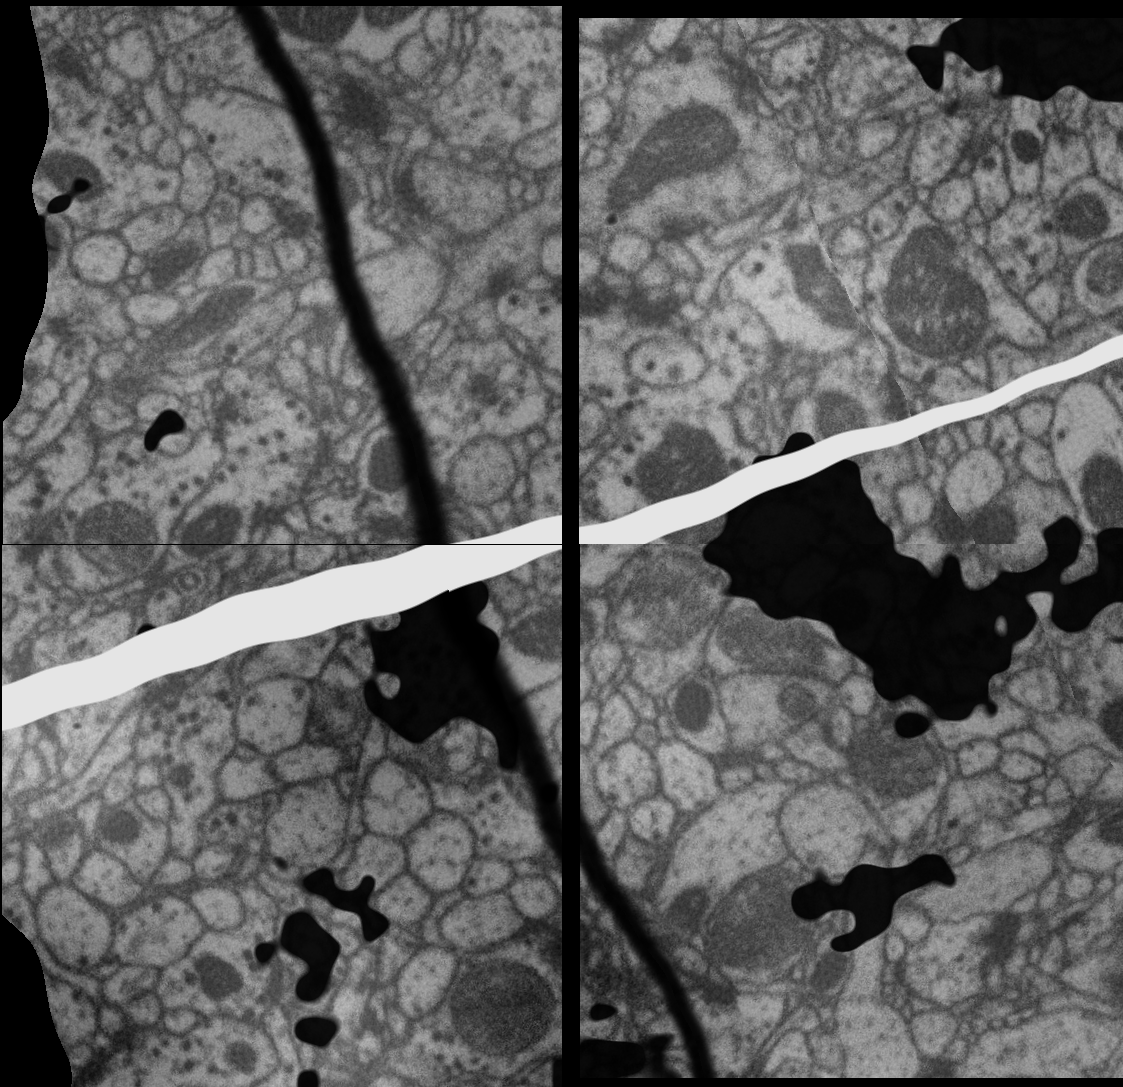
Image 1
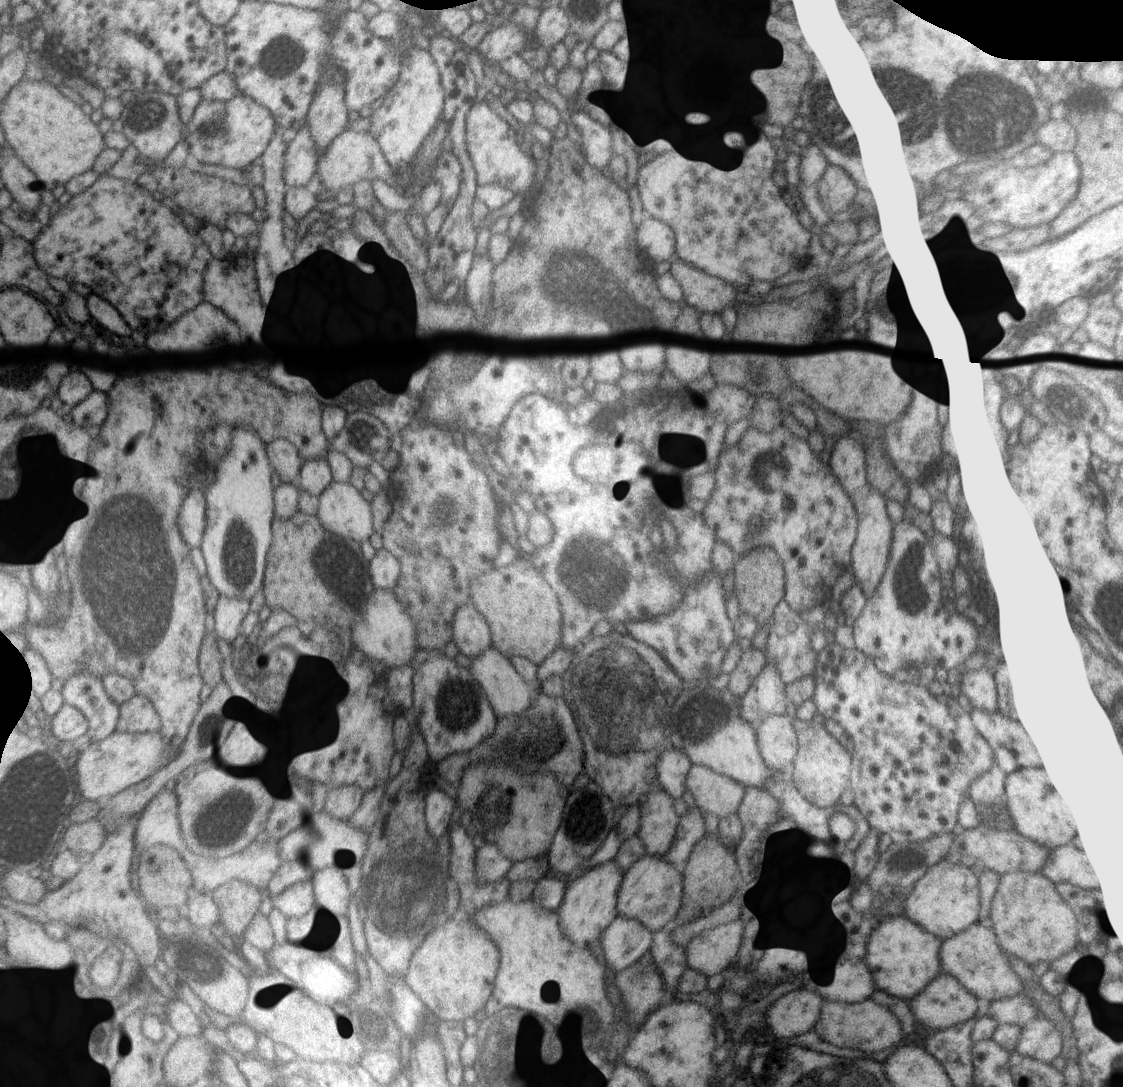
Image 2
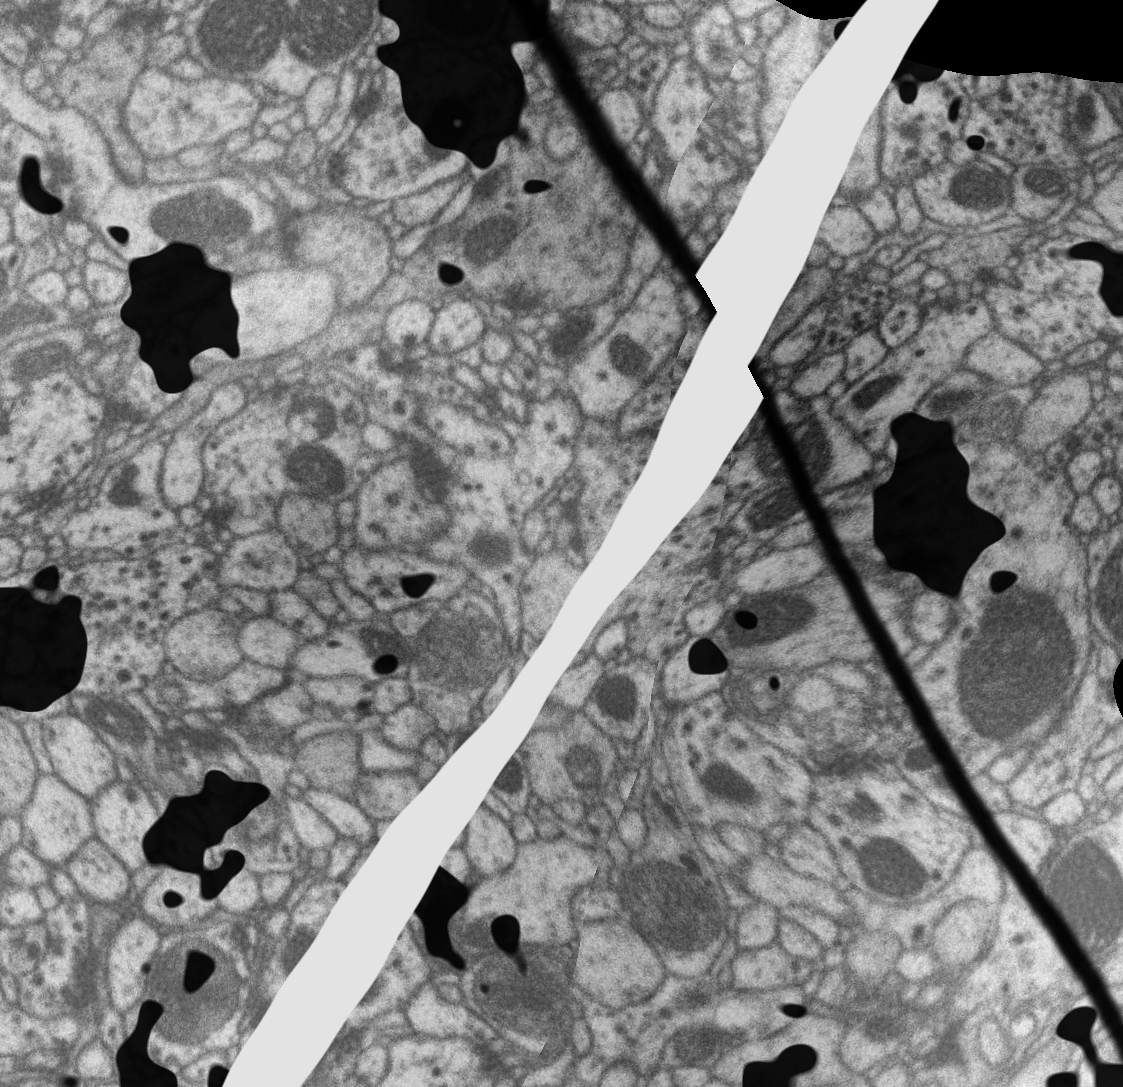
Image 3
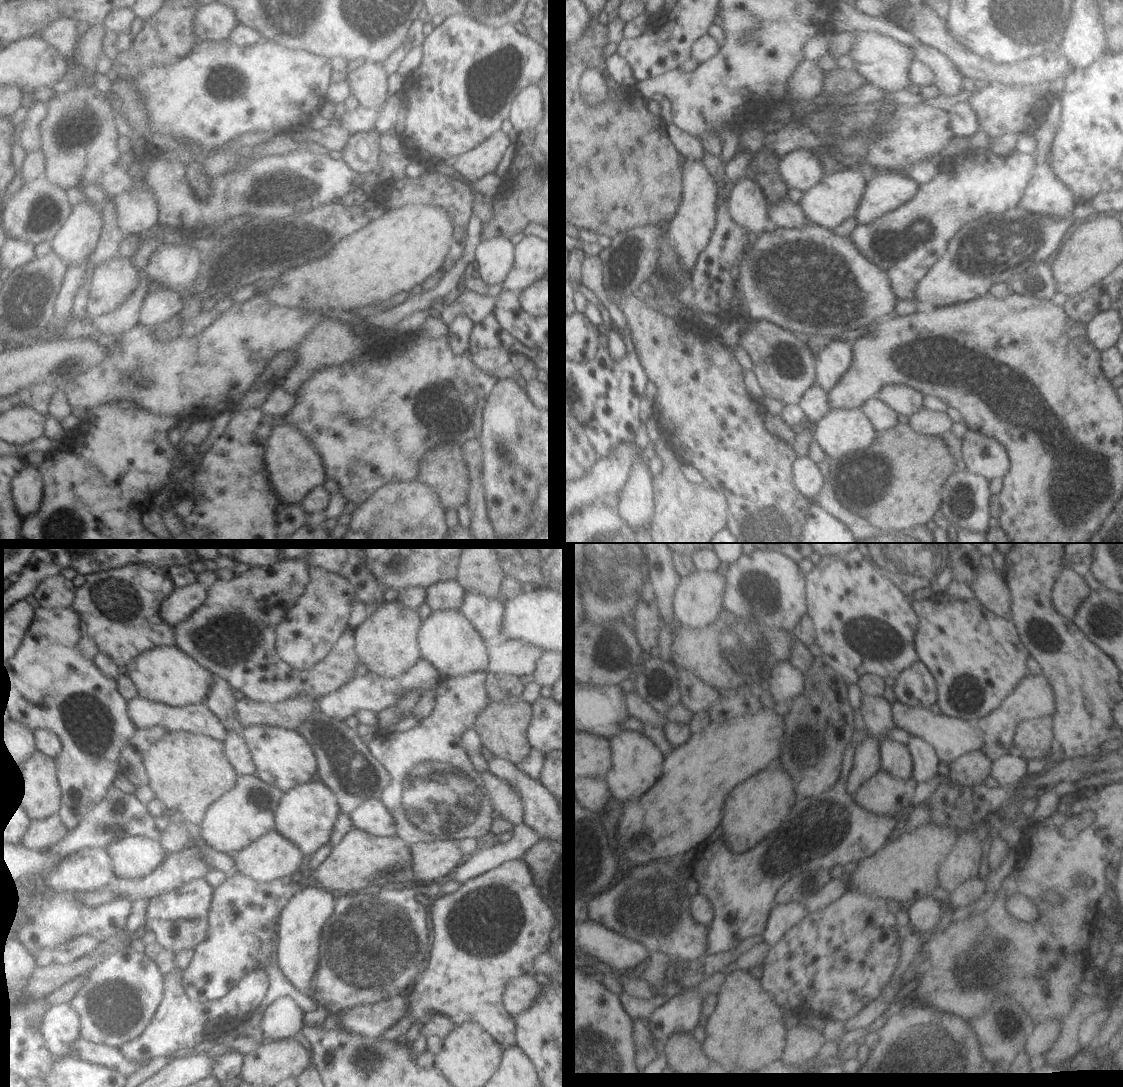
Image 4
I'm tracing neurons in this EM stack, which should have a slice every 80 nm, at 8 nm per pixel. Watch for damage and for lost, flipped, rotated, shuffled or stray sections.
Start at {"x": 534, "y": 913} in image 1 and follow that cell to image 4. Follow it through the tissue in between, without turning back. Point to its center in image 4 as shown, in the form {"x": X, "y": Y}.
{"x": 432, "y": 860}

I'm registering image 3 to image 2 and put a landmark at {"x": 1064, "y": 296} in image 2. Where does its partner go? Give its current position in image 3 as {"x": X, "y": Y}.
{"x": 95, "y": 225}

